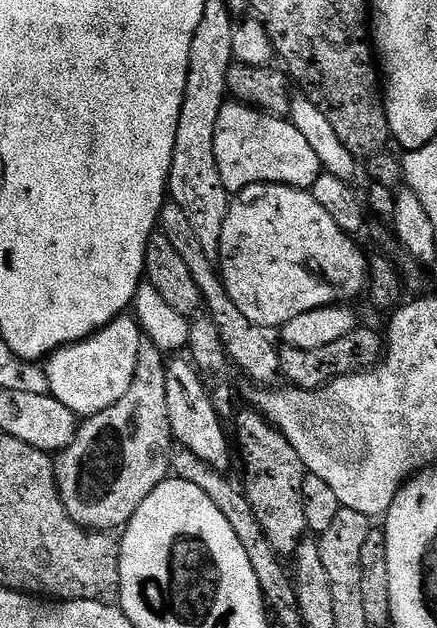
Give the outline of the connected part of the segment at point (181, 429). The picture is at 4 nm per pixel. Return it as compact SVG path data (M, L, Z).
M180 358L167 365L166 372L166 410L168 411L168 417L170 418L170 426L172 427L172 435L175 443L180 444L181 449L187 450L191 455L199 458L204 464L208 464L210 467L217 470L224 470L224 467L228 464L228 444L230 448L230 440L224 437L224 430L220 426L222 424L221 417L219 417L212 406L212 399L208 390L204 386L203 380L200 378L199 372L191 363L185 362L183 364Z

